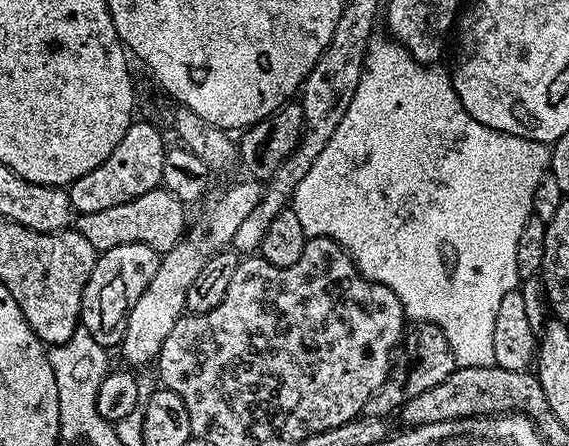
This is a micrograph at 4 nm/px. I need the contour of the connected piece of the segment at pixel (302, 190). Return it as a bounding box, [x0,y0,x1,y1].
[291,39,550,368]

